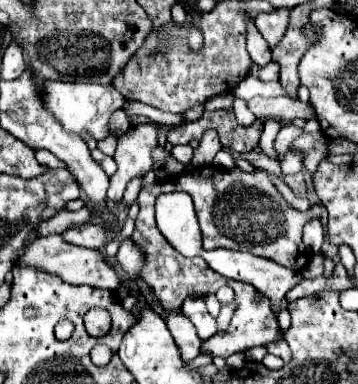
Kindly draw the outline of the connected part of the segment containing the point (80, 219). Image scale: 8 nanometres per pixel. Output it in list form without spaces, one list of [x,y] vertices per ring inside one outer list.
[[[82,207],[80,211],[60,211],[58,215],[54,215],[52,219],[48,221],[42,221],[36,229],[36,235],[38,237],[44,237],[44,235],[52,235],[52,233],[62,233],[66,231],[68,227],[76,227],[76,225],[84,225],[86,221],[90,221],[92,217],[92,211],[88,207]]]

